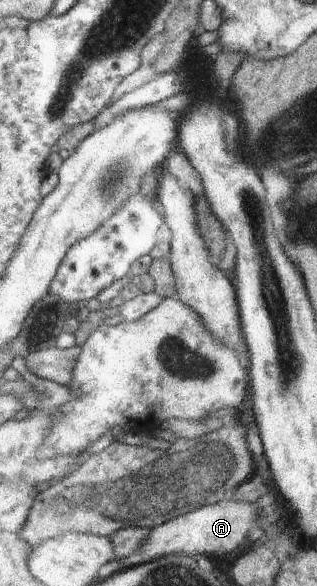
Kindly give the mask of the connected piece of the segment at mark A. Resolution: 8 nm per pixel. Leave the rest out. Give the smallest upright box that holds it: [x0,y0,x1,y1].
[136,497,259,561]

